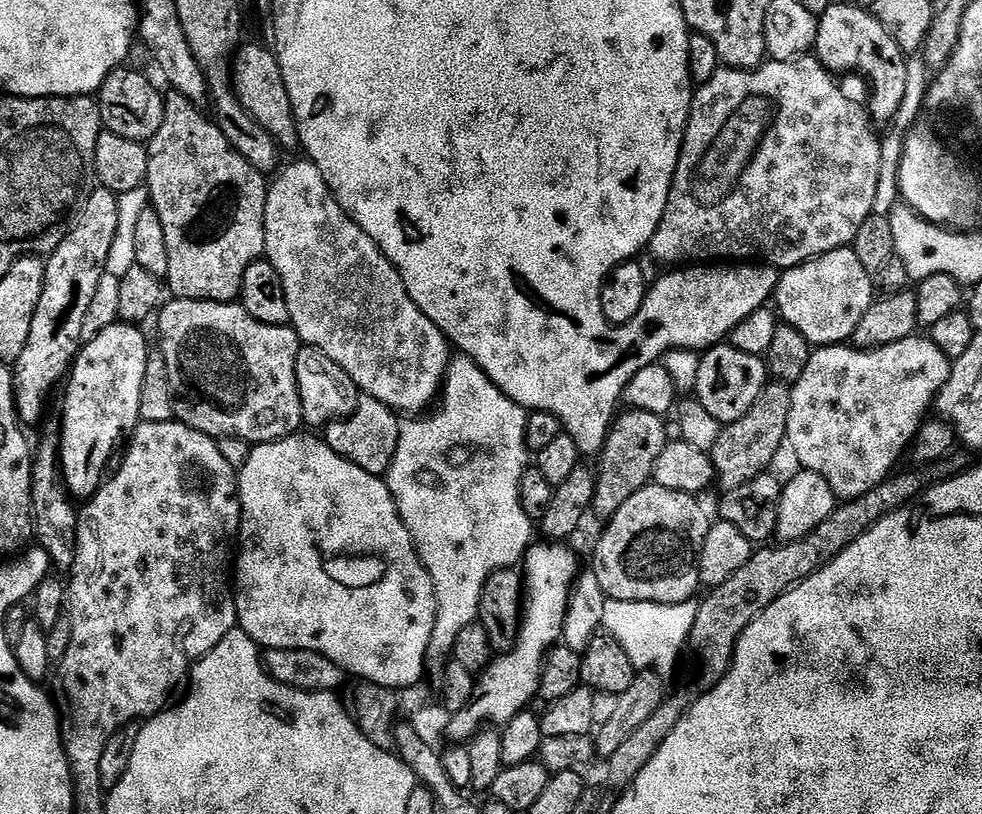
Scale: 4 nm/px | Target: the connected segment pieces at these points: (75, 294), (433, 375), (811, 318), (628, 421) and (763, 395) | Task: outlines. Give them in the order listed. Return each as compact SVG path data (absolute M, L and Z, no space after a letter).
M103 186L96 189L88 196L88 201L79 209L80 217L76 225L64 236L60 245L51 249L52 257L47 257L44 266L44 285L42 298L38 298L38 310L34 310L34 322L30 322L30 338L26 338L26 346L22 354L14 361L14 383L16 386L16 406L25 425L36 424L44 412L44 403L52 386L69 373L70 367L76 359L76 353L82 347L80 335L84 332L84 319L96 300L96 291L100 283L106 280L105 268L110 255L110 246L114 243L114 236L118 231L120 206L122 200L115 192Z
M269 187L264 215L264 256L282 278L290 326L305 345L322 350L322 354L342 366L342 370L350 374L352 384L361 388L361 393L380 400L400 414L423 413L427 409L424 407L437 399L448 375L448 339L412 301L398 270L379 248L373 252L347 252L331 247L325 237L311 234L308 252L304 252L304 188Z
M852 246L830 250L780 272L774 293L775 307L783 323L792 328L802 326L802 330L814 338L814 346L838 344L838 338L842 338L842 324L848 324L846 332L855 337L856 328L874 302L873 277L856 250Z
M630 410L615 417L612 429L604 443L603 452L599 453L600 472L596 476L596 496L592 499L591 511L603 518L611 518L639 488L645 487L652 480L652 467L670 436L664 433L665 421L652 412Z
M768 382L758 394L754 406L733 424L725 424L710 449L711 467L720 475L725 489L736 488L746 480L767 473L772 459L780 452L780 444L785 443L790 418L790 398L792 389L787 383Z

